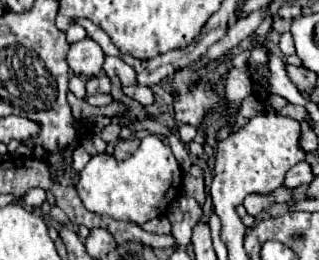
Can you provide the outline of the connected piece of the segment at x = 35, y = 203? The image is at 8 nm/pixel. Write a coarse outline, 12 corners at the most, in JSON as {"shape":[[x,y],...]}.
{"shape":[[29,190],[21,202],[39,208],[46,200],[46,191]]}

